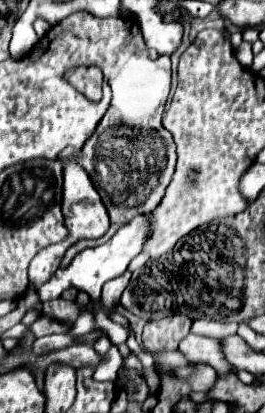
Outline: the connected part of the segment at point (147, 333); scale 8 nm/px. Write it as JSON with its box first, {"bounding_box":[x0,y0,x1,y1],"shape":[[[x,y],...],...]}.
{"bounding_box":[143,314,191,352],"shape":[[[183,314],[147,322],[143,328],[143,346],[149,352],[177,350],[179,342],[189,334],[189,326],[191,326],[191,320]]]}

